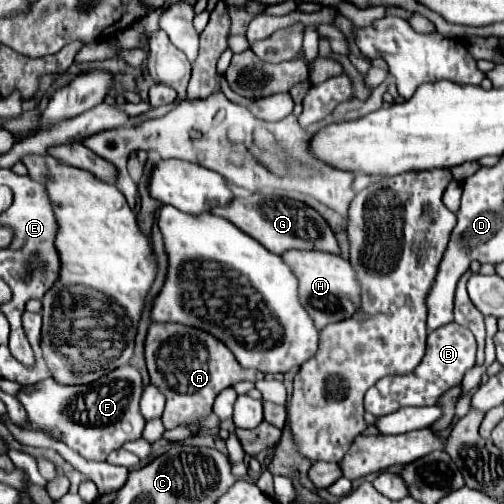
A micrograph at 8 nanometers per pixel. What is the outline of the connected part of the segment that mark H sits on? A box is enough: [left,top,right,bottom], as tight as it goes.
[282,250,362,330]

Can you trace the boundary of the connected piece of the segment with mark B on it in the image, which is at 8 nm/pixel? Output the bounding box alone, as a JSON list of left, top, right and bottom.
[364,322,476,416]

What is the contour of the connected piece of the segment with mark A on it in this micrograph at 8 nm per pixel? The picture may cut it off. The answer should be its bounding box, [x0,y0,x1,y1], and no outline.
[146,322,264,430]

